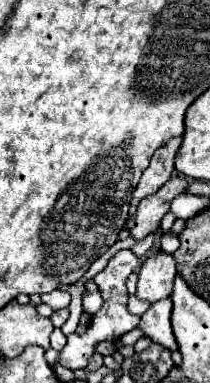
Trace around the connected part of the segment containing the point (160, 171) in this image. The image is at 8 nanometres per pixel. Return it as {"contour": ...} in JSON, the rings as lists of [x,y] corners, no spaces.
{"contour":[[[180,137],[172,139],[166,147],[158,149],[152,155],[152,161],[150,161],[148,169],[142,173],[142,177],[138,181],[138,187],[134,189],[134,197],[130,201],[130,217],[136,213],[136,207],[144,197],[156,193],[170,179],[170,175],[174,171],[174,157],[178,153],[178,147],[180,147]]]}

